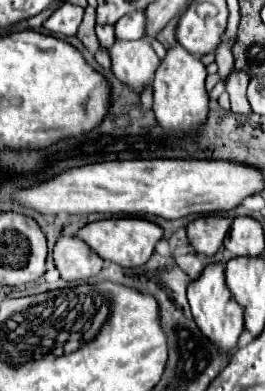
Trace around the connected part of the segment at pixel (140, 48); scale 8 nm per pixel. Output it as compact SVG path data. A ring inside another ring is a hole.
M146 39L118 41L110 47L112 73L136 93L142 93L152 85L154 71L160 65L158 55Z

